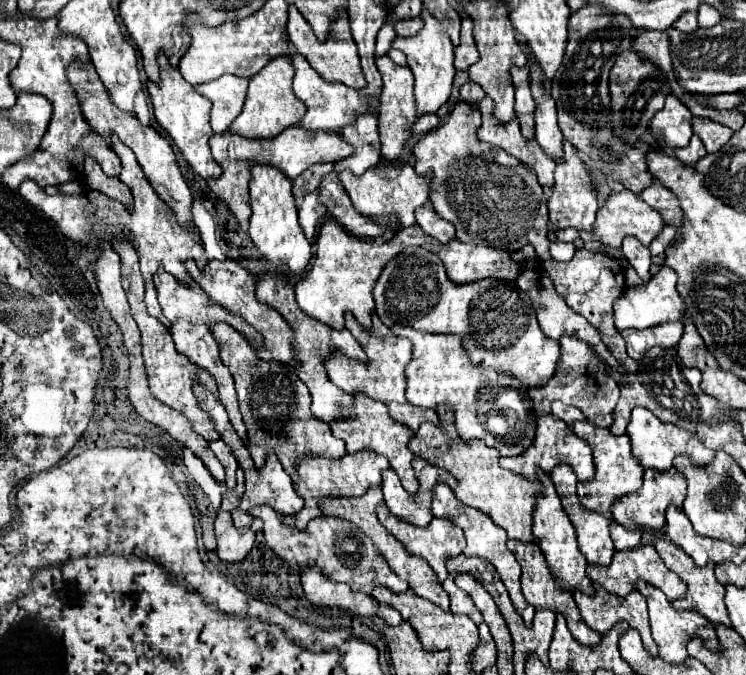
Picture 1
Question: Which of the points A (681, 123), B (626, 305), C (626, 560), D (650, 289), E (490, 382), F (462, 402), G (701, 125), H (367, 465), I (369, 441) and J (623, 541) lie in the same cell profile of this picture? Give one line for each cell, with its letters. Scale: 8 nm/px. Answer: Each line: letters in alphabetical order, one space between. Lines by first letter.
A
B D
C
E F
G
H
I
J

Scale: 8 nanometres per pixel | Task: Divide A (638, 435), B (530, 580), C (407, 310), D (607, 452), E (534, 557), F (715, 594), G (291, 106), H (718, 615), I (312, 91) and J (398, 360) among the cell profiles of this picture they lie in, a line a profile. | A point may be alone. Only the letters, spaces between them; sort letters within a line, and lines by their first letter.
A
B E
C
D
F H
G
I
J

